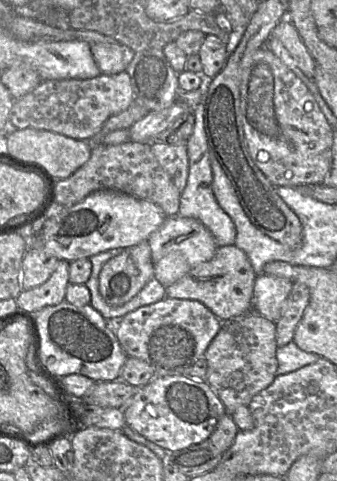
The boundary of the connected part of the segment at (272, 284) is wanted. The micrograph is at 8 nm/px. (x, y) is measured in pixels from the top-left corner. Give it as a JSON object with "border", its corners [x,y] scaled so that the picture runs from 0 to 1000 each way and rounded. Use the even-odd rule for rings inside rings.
{"border":[[[789,572],[760,576],[751,603],[751,644],[789,663],[822,669],[866,601],[861,582]]]}

